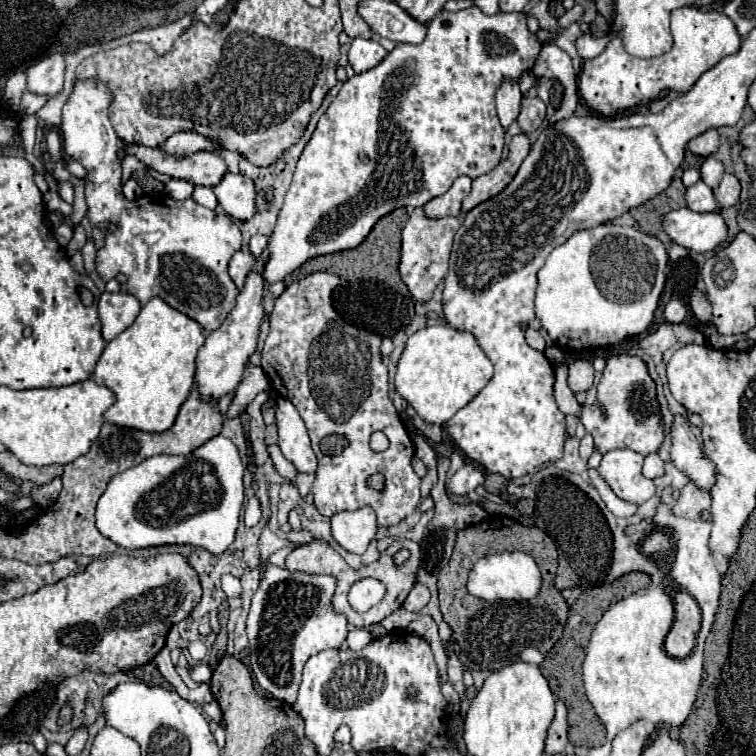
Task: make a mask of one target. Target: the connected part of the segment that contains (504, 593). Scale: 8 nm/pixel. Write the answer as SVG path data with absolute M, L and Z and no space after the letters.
M502 552L502 554L492 554L486 558L480 558L474 564L466 586L472 596L482 598L482 600L504 602L504 600L516 600L516 598L536 598L538 590L542 586L542 574L530 554Z

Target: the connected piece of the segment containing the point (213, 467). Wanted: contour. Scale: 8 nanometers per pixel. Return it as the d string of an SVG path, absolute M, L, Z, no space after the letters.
M222 434L210 438L188 456L158 454L146 458L142 464L116 474L108 482L96 506L96 528L100 530L102 536L110 538L114 544L126 550L140 550L166 544L180 544L180 546L190 544L218 556L226 552L236 538L236 528L240 522L240 512L245 500L242 488L244 471L245 467L240 462L238 448L234 446L232 440L228 440Z

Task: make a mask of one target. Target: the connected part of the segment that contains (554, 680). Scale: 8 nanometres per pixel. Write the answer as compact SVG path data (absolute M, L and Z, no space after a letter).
M636 574L636 576L624 576L614 584L606 584L600 588L590 588L584 590L580 594L580 598L570 606L570 614L564 626L564 634L562 640L558 640L554 647L542 660L542 672L550 684L550 690L556 694L556 698L560 698L566 708L568 708L568 738L574 746L586 746L586 748L594 748L594 746L602 746L604 738L606 738L606 730L602 726L602 722L598 720L594 708L590 708L590 702L586 700L584 694L584 686L582 686L582 662L584 662L584 654L586 654L586 644L590 640L590 634L596 626L596 622L602 618L602 614L616 604L618 600L622 600L628 594L634 594L636 590L644 590L650 586L650 576L646 574Z

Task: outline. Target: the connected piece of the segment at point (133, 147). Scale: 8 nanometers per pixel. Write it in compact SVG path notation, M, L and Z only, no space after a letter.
M126 144L124 152L130 156L136 156L144 166L172 176L186 180L196 186L208 186L214 188L220 184L220 180L226 174L226 162L216 152L194 152L188 156L172 156L166 154L162 148L146 148L140 144Z

